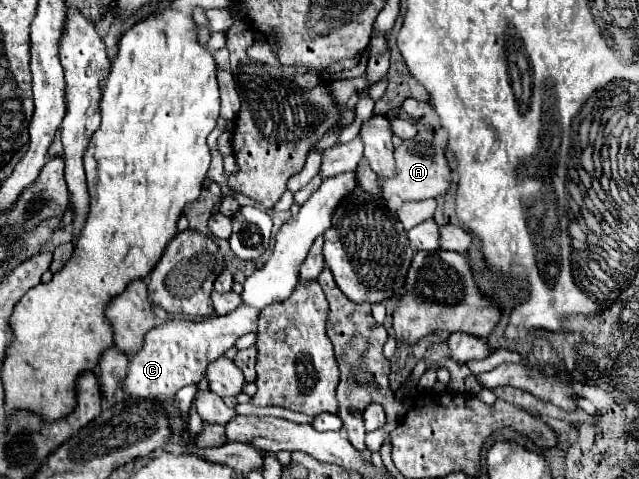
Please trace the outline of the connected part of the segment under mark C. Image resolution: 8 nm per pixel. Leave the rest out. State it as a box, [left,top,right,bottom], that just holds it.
[123,307,259,399]

